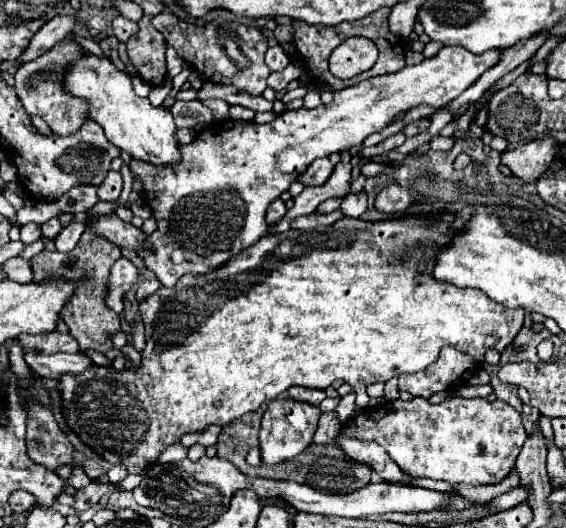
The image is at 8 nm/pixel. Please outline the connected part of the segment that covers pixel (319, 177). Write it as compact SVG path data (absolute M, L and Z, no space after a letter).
M322 157L318 161L312 161L312 165L306 169L306 173L300 177L300 183L304 183L306 187L312 185L322 185L328 181L328 177L334 171L334 163L328 157Z

